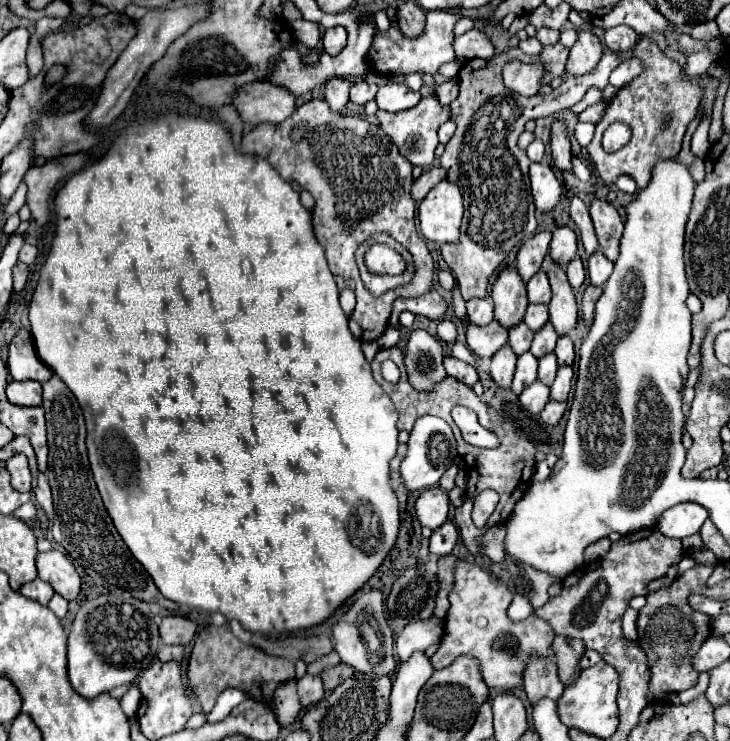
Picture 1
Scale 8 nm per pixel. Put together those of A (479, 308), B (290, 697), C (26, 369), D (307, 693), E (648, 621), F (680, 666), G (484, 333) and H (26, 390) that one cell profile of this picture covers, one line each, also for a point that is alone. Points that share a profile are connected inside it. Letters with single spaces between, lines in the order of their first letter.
A
B
C
D
E F
G
H

